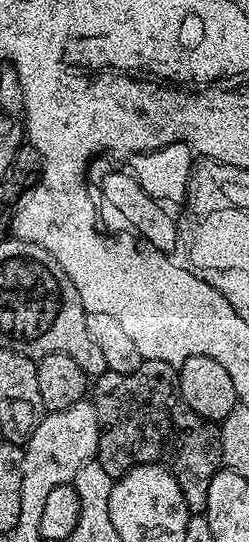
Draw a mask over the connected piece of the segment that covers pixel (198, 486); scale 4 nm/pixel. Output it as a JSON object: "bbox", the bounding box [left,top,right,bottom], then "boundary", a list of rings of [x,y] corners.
{"bbox":[90,361,222,514],"boundary":[[[141,361],[134,372],[119,374],[105,370],[95,379],[90,390],[90,401],[96,410],[100,435],[98,436],[98,461],[113,476],[125,474],[137,464],[155,462],[165,466],[178,480],[182,496],[192,514],[204,514],[208,509],[210,479],[222,469],[220,432],[211,421],[196,415],[184,403],[177,386],[177,367],[171,362]]]}

